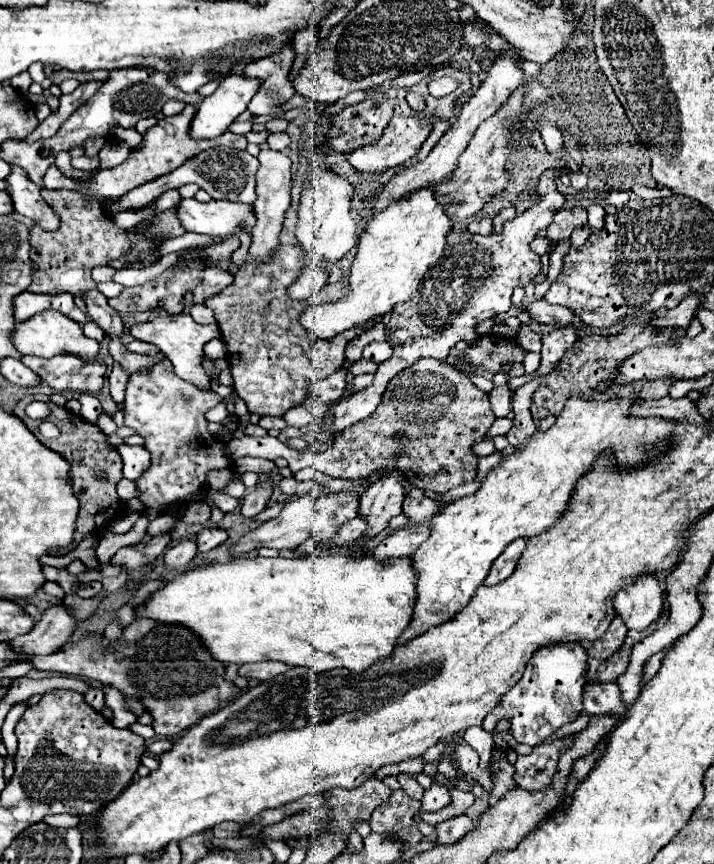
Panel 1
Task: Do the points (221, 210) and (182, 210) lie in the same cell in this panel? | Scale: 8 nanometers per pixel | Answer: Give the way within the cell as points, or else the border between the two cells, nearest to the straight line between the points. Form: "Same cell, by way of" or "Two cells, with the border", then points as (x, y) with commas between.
Same cell, by way of (212, 219), (190, 222), (181, 211)

